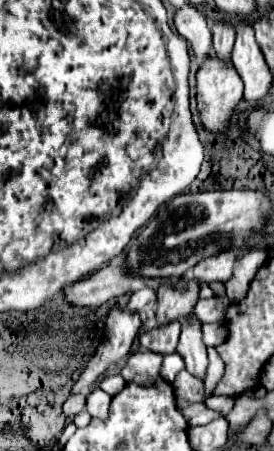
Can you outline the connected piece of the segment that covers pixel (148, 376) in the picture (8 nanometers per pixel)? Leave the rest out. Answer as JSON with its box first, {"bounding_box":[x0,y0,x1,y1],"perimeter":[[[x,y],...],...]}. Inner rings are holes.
{"bounding_box":[121,350,163,386],"perimeter":[[[149,350],[145,352],[135,352],[127,366],[121,370],[121,376],[125,378],[125,382],[133,382],[141,386],[151,386],[159,380],[159,370],[161,370],[161,362],[163,356],[161,354],[153,354]]]}

